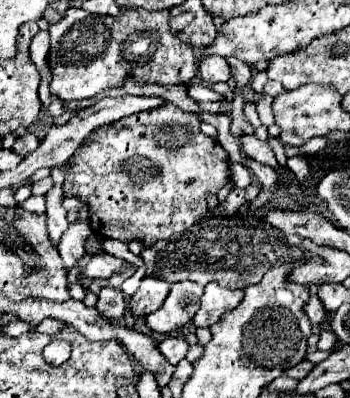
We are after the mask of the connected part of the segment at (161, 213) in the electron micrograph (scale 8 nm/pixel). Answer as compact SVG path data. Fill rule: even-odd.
M163 104L159 108L153 108L153 110L147 110L147 112L139 112L139 114L131 114L127 118L121 118L119 122L101 126L89 138L85 138L83 144L73 154L71 166L65 172L63 194L65 196L77 196L77 198L81 198L89 206L89 224L91 224L95 234L101 234L105 238L115 238L115 240L121 240L121 242L129 242L131 238L139 236L145 246L153 246L157 240L169 240L173 234L179 234L179 232L187 230L189 226L193 226L195 222L199 222L209 212L209 206L205 202L207 194L209 192L217 194L229 182L229 158L227 158L227 152L221 148L221 144L217 140L205 136L199 126L201 126L201 122L199 122L199 118L195 114L187 114L187 112L179 110L173 104Z

